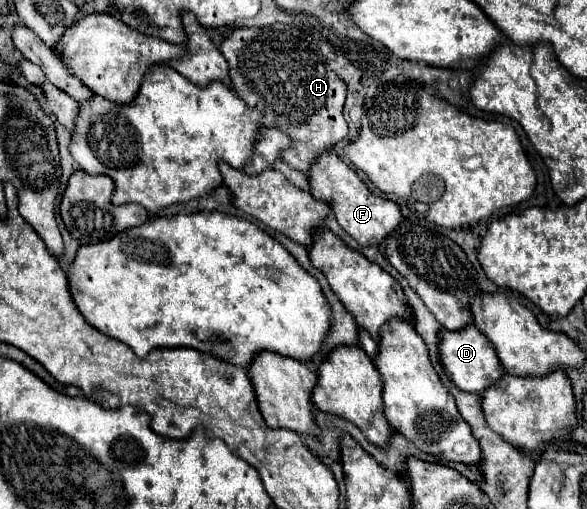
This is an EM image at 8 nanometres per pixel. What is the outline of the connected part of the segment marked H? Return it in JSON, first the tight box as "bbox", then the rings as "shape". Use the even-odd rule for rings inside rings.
{"bbox":[220,23,348,173],"shape":[[[280,23],[270,27],[236,27],[232,35],[224,39],[220,51],[224,51],[224,57],[228,59],[232,85],[238,97],[250,109],[258,109],[264,115],[264,127],[276,127],[288,133],[288,137],[292,139],[292,149],[284,151],[282,155],[282,159],[292,169],[308,173],[320,153],[334,149],[336,143],[340,143],[348,135],[348,123],[344,119],[344,101],[348,85],[328,67],[318,45],[314,45],[312,37],[302,29]]]}

